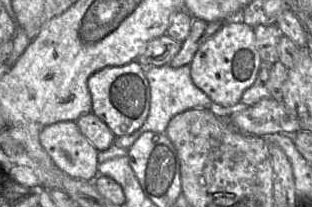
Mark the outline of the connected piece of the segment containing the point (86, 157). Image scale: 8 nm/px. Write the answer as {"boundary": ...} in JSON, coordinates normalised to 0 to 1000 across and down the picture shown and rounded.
{"boundary":[[[196,585],[141,614],[125,676],[208,841],[269,874],[311,860],[317,729],[260,643],[244,585]]]}

